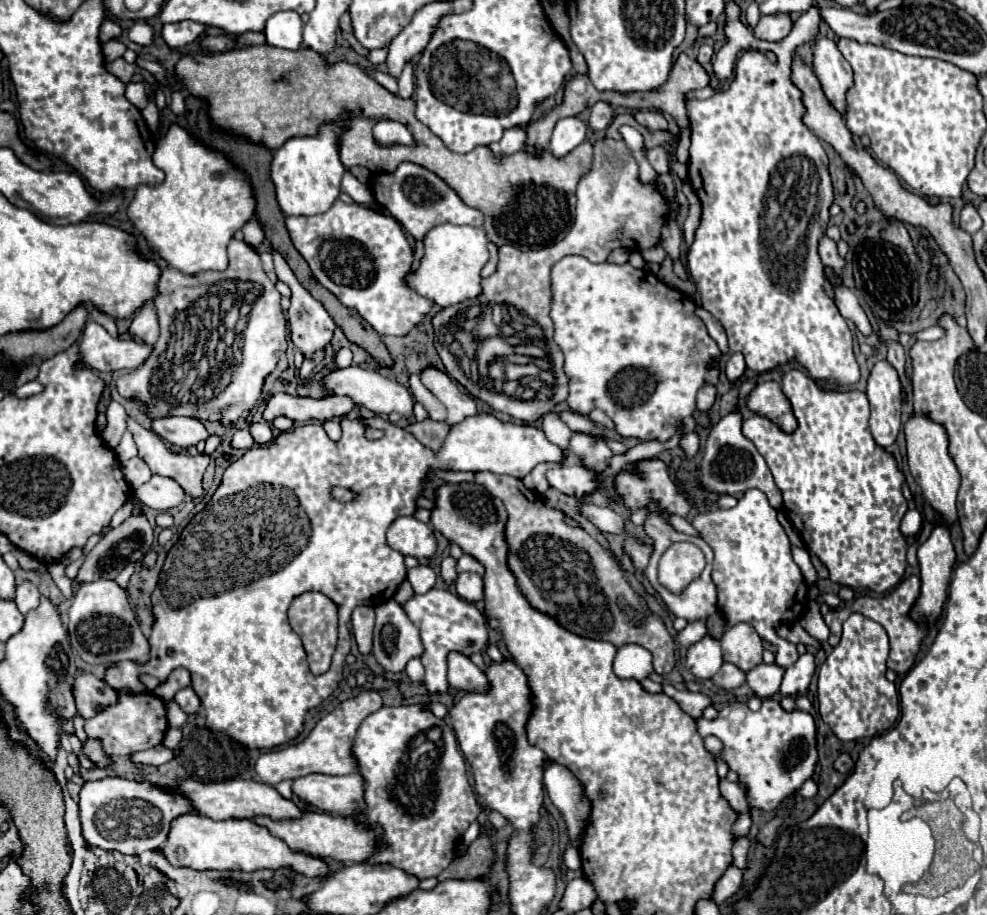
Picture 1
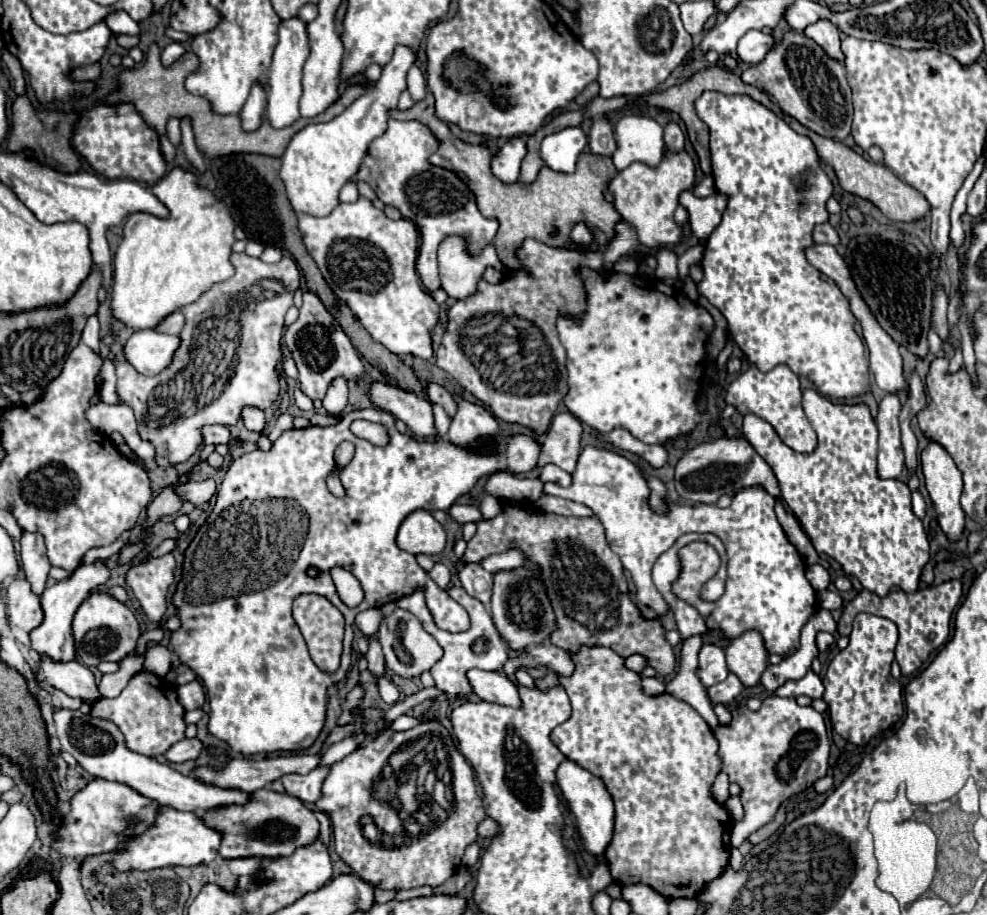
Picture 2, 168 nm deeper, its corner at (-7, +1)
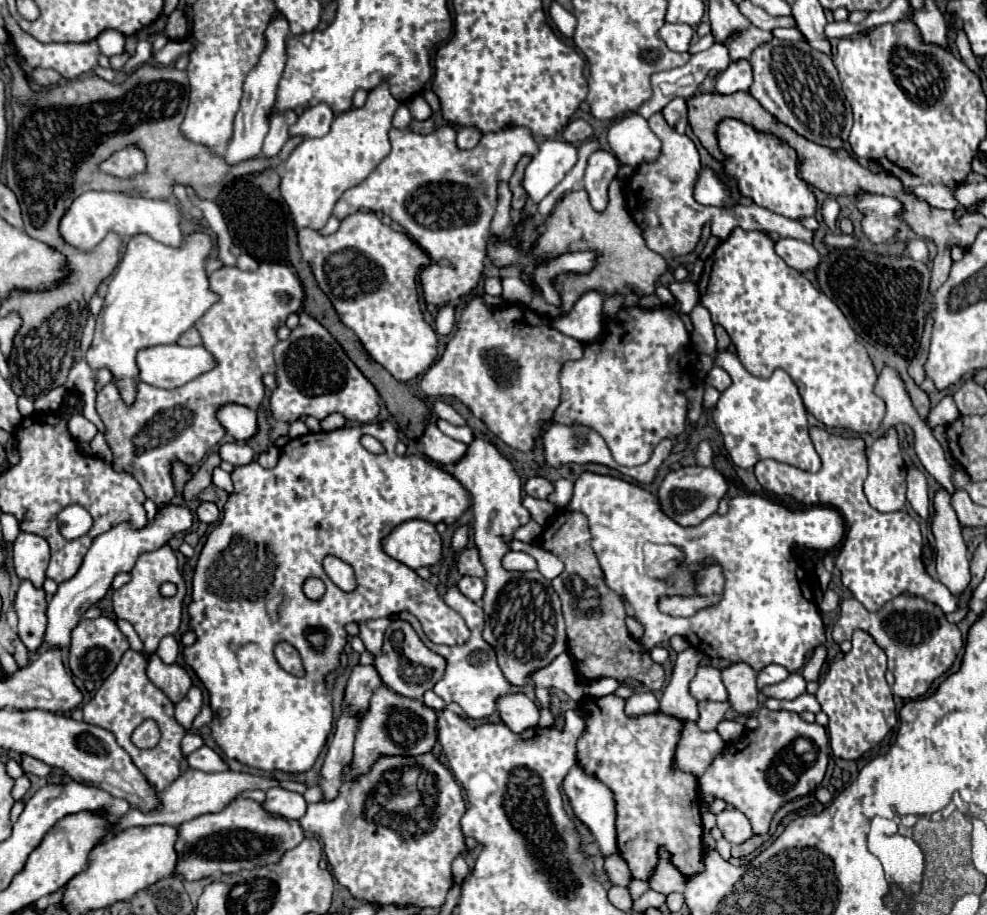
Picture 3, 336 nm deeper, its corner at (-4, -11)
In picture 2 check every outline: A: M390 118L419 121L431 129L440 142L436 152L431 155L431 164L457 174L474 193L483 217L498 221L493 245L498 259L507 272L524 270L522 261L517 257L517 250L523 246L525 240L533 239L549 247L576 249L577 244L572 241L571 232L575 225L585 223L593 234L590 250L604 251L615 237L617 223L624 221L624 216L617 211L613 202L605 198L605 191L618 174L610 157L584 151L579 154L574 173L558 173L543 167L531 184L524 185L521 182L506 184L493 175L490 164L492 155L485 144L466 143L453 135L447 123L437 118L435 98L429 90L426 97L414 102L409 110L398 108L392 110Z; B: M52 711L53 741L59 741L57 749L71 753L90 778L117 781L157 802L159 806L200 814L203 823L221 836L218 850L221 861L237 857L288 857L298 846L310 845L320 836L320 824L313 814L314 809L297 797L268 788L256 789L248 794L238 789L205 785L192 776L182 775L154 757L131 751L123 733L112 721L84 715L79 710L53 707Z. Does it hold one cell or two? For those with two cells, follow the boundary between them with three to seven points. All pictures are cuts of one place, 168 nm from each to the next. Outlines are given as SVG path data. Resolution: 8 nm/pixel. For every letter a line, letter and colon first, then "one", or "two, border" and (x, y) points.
A: one
B: two, border (249, 794), (245, 802), (214, 806), (207, 809), (201, 815)

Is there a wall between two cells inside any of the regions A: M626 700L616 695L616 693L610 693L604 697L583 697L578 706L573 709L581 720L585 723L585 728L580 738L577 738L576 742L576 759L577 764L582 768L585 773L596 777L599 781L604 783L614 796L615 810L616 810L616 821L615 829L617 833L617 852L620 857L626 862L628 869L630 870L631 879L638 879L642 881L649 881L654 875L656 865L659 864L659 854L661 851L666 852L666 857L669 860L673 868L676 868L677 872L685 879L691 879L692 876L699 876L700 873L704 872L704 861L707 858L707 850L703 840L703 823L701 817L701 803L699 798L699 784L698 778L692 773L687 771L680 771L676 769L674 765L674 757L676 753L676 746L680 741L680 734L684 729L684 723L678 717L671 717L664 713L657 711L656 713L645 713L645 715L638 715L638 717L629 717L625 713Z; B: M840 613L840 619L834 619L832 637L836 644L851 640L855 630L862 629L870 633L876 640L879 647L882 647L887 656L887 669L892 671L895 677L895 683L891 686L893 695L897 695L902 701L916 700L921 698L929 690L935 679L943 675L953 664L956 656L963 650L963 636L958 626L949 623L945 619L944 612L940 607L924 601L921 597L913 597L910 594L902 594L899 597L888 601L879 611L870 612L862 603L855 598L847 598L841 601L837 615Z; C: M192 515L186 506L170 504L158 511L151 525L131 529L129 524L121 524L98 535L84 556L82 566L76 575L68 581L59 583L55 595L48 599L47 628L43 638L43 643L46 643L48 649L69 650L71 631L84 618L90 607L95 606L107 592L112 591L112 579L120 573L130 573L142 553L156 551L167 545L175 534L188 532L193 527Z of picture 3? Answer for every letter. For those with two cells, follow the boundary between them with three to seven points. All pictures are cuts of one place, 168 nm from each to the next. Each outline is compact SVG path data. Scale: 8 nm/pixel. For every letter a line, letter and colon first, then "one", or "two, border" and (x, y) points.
A: one
B: one
C: one

